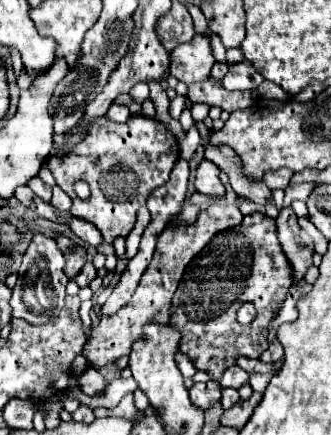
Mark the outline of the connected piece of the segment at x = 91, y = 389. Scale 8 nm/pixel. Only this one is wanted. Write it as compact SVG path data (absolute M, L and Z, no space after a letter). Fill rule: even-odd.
M88 367L88 369L78 377L78 387L80 387L86 395L96 395L96 393L104 391L104 385L106 385L106 381L104 381L102 375L100 375L96 369L92 369L92 367Z

